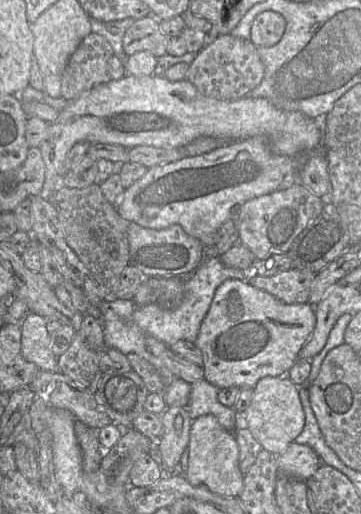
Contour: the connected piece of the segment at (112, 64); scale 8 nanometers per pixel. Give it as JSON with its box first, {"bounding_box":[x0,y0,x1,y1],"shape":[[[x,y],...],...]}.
{"bounding_box":[61,32,125,101],"shape":[[[91,32],[81,41],[67,61],[62,73],[61,97],[71,101],[98,85],[118,80],[125,75],[124,66],[110,43],[103,36]]]}

